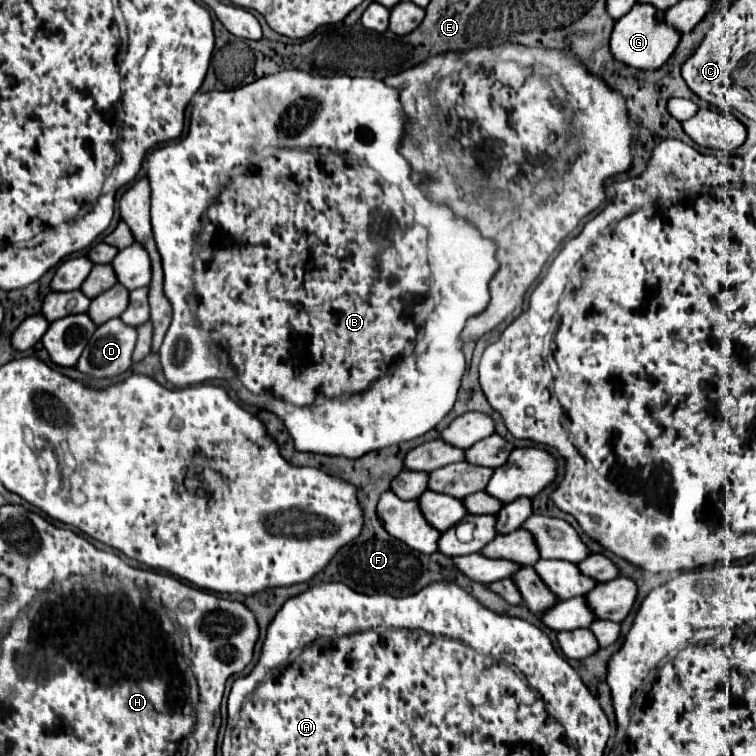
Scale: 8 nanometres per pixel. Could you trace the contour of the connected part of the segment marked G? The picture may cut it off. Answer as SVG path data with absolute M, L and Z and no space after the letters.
M636 3L626 15L622 15L620 21L616 21L614 31L612 31L612 41L610 41L610 49L612 55L636 69L660 69L668 57L676 51L680 37L676 31L662 31L662 21L656 21L658 17L658 9L654 5L644 5L644 3Z

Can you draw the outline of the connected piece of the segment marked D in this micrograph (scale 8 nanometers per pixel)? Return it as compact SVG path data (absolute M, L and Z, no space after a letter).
M120 317L100 325L80 355L76 367L88 379L114 377L132 365L136 345L136 327L126 325Z

